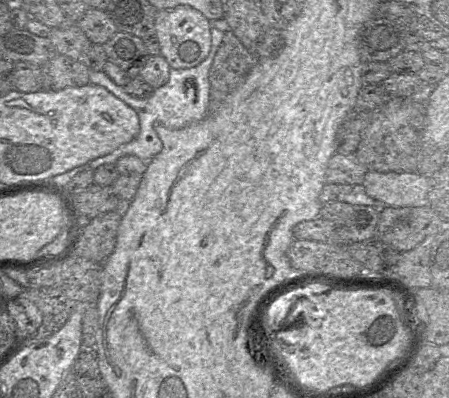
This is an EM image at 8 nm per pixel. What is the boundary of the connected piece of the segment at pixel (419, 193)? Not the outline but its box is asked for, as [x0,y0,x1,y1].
[363,171,430,207]

